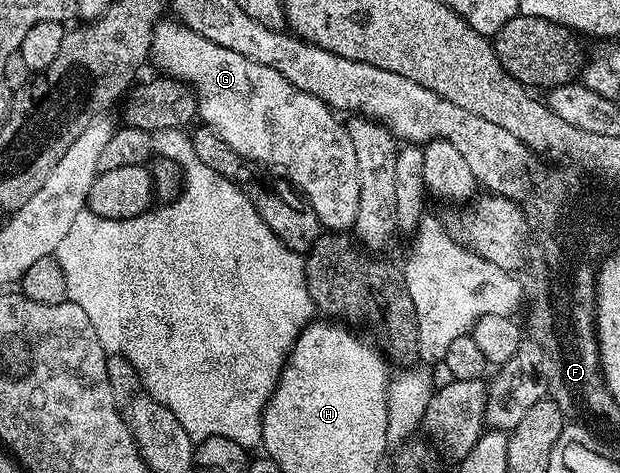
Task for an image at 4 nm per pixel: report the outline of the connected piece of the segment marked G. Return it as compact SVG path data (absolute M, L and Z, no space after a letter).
M176 20L156 23L150 58L164 69L161 71L167 77L177 78L192 87L196 94L196 113L203 125L226 140L234 152L257 167L273 170L277 179L295 187L312 207L325 231L348 232L355 227L358 216L358 156L354 156L354 144L350 144L347 125L335 118L337 115L331 106L308 91L299 91L274 68L264 67L238 52L230 52L230 48L222 48L206 40Z

